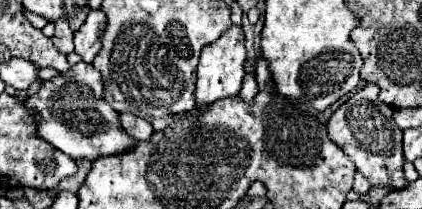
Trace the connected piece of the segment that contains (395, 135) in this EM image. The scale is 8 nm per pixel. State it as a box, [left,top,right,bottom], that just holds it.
[328,84,406,188]

